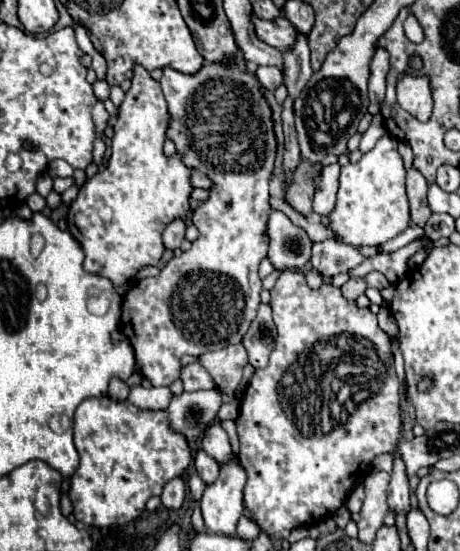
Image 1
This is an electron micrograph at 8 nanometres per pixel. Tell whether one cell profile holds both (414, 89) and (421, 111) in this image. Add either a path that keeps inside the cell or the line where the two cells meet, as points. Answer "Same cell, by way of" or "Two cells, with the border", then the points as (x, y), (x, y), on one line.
Same cell, by way of (422, 99)

